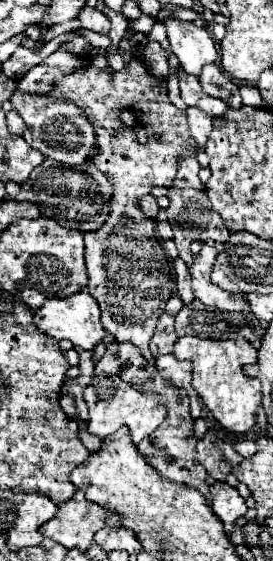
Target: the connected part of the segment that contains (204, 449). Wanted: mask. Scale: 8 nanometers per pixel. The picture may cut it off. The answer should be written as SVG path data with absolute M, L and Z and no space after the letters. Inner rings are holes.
M206 433L196 445L196 463L200 463L216 481L224 481L232 467L236 467L242 459L244 457L236 453L230 443L220 441L214 433Z

